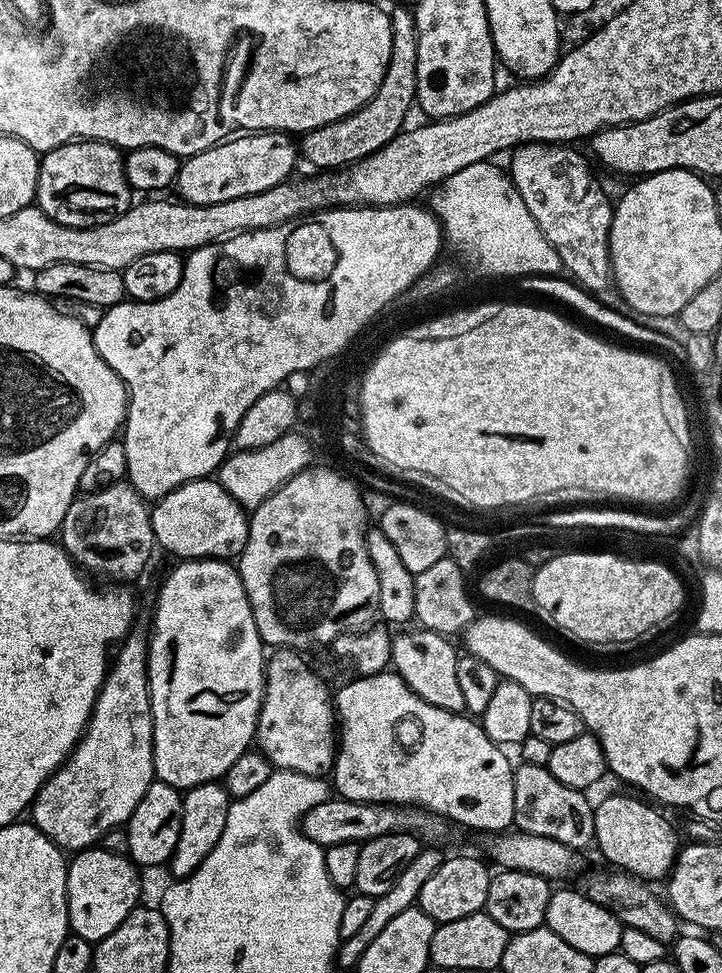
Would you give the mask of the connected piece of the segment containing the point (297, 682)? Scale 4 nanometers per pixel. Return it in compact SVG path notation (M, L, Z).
M276 650L267 657L264 669L264 697L258 714L255 747L264 753L273 769L297 772L307 776L327 777L336 763L338 751L338 721L334 696L328 688L308 669L301 653L296 650Z

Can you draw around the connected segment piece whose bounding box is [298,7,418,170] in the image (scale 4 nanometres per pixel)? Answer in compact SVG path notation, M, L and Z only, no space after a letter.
M411 7L391 9L390 62L382 78L382 86L354 114L346 114L326 126L303 133L298 140L298 152L312 170L343 170L348 165L382 150L405 127L408 111L413 111L418 90L418 30L416 14Z

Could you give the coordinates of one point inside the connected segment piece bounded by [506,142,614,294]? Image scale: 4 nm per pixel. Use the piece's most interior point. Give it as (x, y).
(572, 210)

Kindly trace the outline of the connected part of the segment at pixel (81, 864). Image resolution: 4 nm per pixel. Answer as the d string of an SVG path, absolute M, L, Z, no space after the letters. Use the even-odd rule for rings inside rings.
M103 846L75 853L68 860L68 927L71 935L98 942L106 938L106 934L114 934L141 903L139 874L137 865L128 856L110 854Z

